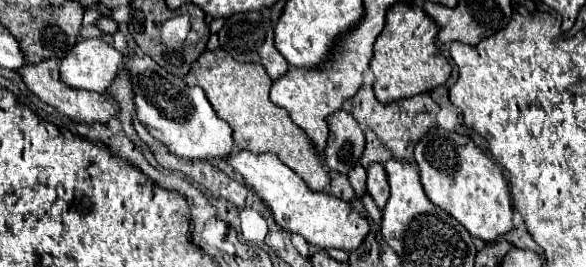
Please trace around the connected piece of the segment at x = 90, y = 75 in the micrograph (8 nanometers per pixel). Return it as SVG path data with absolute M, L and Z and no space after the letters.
M102 38L78 42L62 60L62 80L78 90L104 92L124 64L124 54L106 44Z

